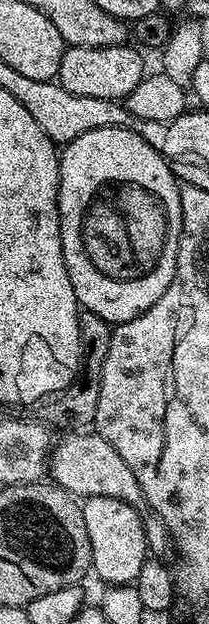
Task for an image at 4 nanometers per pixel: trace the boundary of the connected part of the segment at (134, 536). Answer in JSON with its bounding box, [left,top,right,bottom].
[81,496,149,586]

